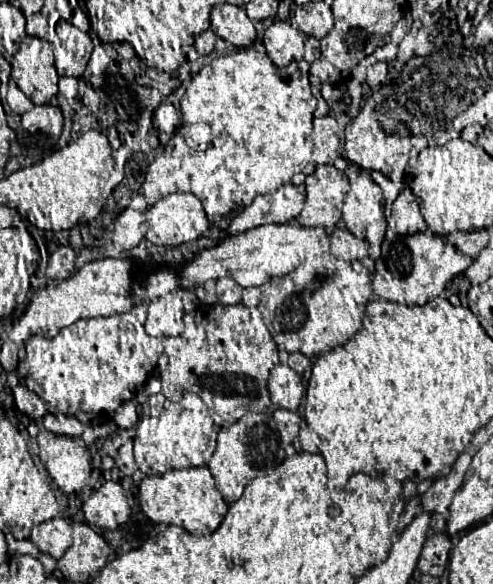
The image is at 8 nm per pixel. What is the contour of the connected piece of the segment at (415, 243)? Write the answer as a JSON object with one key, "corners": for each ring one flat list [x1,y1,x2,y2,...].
{"corners":[[389,228,381,242,381,256,375,260,375,274,371,280,373,292,385,300,399,304,425,304,439,296,447,284,469,266,469,258,453,244,433,232,399,234]]}

